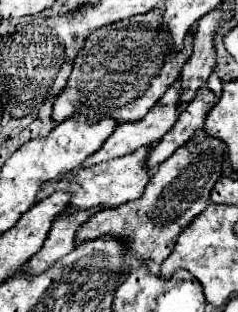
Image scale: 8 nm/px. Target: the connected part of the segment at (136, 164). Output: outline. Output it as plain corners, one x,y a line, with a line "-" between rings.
140,147
136,149
132,155
124,155
124,157
118,157
118,159
110,159
110,161
102,161
98,165
92,165
92,167
76,167
74,171
66,173
66,177
70,175
72,183
76,185
64,185
62,181
64,179
56,179
56,181
48,181
40,187
40,193
54,193
58,189
62,191
70,191
72,193
72,201
66,209
66,213
72,213
72,211
78,211
78,209
92,209
92,207
118,207
126,201
132,201
132,199
138,199
142,193
144,193
144,187
148,185
150,181
150,169
148,169
148,155
150,155
152,147

